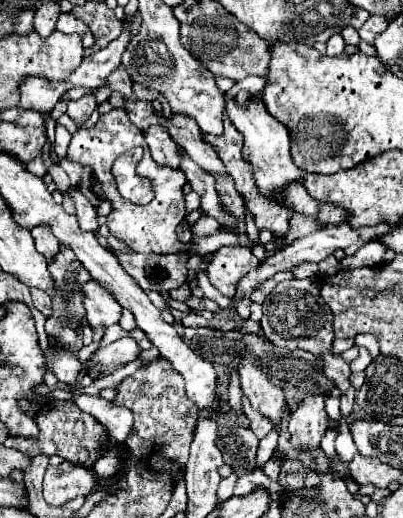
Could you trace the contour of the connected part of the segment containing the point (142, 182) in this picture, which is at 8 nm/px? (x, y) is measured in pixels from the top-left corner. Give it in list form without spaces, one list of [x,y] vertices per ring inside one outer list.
[[[137,147],[123,154],[113,163],[113,175],[119,187],[119,193],[139,205],[145,205],[153,199],[153,191],[149,189],[149,181],[137,175],[137,163],[143,155],[143,149]]]

